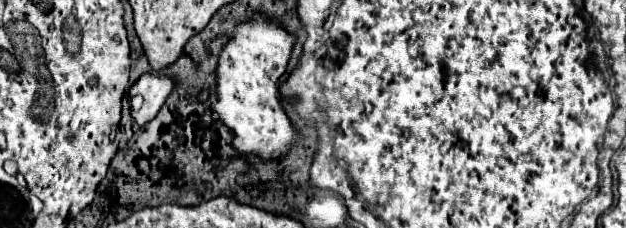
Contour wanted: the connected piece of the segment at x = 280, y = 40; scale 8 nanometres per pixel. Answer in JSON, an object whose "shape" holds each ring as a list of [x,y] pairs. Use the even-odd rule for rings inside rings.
{"shape":[[[256,17],[236,27],[236,35],[232,37],[232,41],[226,43],[220,55],[218,103],[214,105],[214,111],[220,115],[224,125],[228,125],[236,133],[234,147],[240,153],[258,153],[260,157],[280,157],[288,153],[288,147],[292,147],[298,139],[298,133],[294,131],[288,115],[282,109],[276,85],[276,81],[286,71],[294,39],[296,37],[284,31],[276,21]]]}

